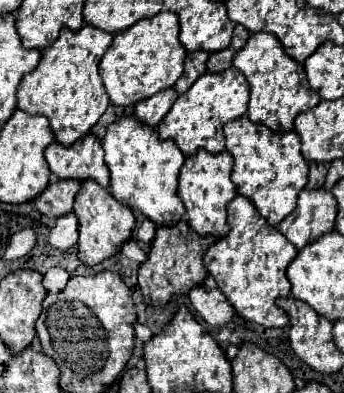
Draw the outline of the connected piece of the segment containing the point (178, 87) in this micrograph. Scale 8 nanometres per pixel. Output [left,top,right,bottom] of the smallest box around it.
[174,52,208,94]

